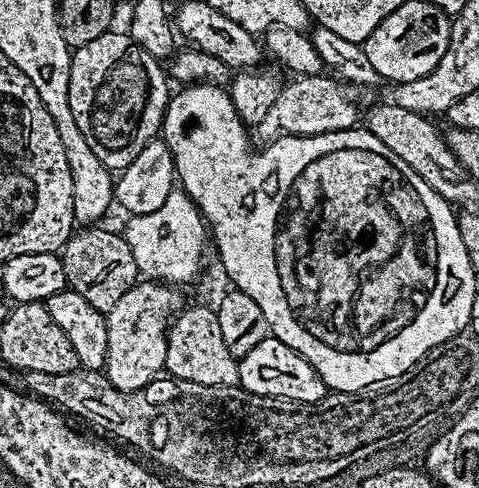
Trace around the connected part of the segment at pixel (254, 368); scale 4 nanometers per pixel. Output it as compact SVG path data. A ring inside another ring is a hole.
M272 334L266 335L255 350L240 357L237 378L240 387L250 396L274 396L277 400L293 400L306 406L320 405L321 399L327 394L323 378L313 369L313 365Z

